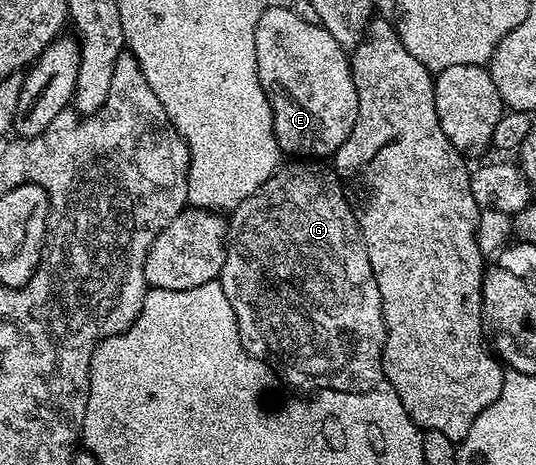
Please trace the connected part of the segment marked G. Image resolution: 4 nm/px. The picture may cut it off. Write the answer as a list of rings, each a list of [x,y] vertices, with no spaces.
[[[286,162],[283,163],[264,182],[264,186],[256,194],[252,194],[240,206],[233,209],[228,220],[228,235],[224,240],[224,255],[222,257],[222,274],[220,283],[222,293],[228,294],[228,302],[232,302],[232,310],[236,314],[238,333],[242,345],[248,355],[255,356],[273,366],[278,375],[291,389],[302,394],[317,394],[319,392],[367,392],[383,383],[382,351],[386,341],[386,323],[382,313],[380,286],[376,286],[372,265],[368,260],[368,251],[362,241],[361,230],[348,199],[347,189],[336,171],[325,168],[322,162]]]

